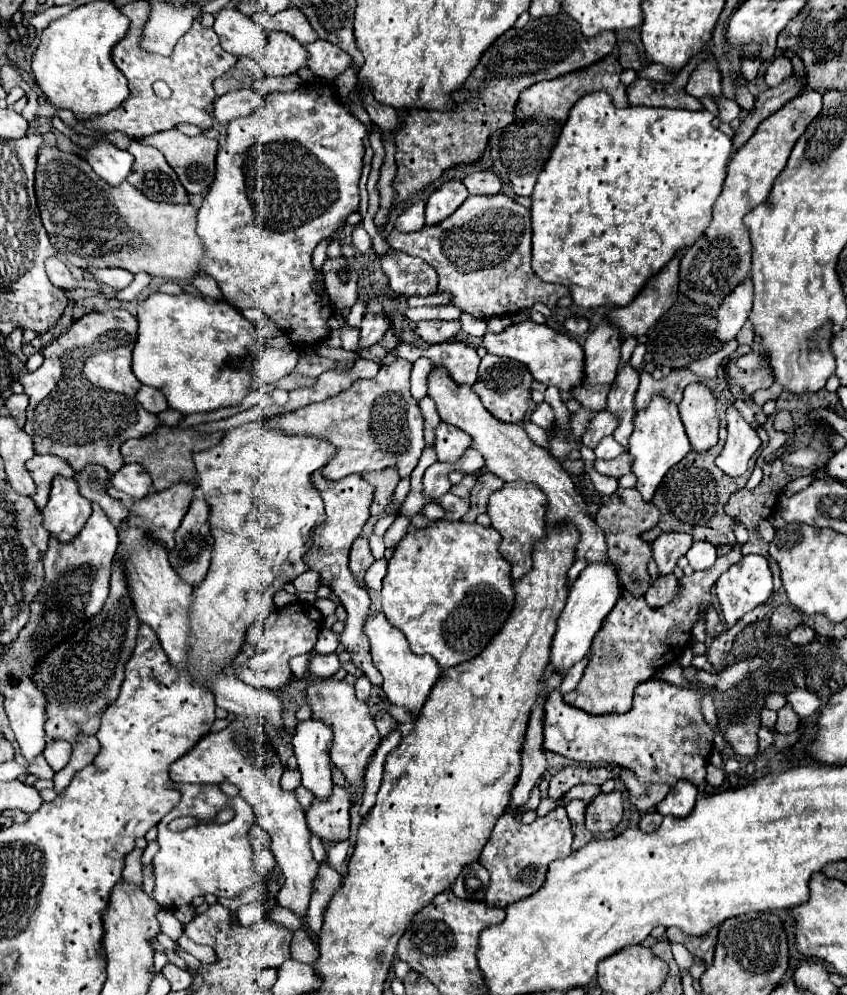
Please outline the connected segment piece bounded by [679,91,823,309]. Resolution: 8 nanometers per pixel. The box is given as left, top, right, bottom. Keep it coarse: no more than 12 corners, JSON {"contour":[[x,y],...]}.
{"contour":[[807,91],[733,151],[713,221],[685,251],[679,293],[717,309],[745,281],[743,217],[767,201],[823,109]]}

